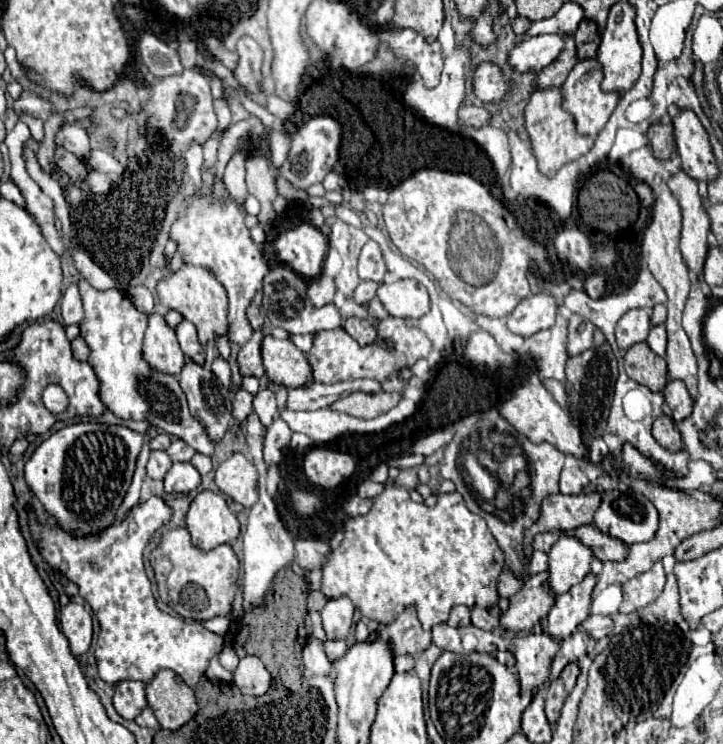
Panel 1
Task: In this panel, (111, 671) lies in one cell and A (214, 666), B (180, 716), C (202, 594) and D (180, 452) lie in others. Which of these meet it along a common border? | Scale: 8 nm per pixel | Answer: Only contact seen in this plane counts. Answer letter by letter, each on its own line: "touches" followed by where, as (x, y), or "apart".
A: touches (208, 661)
B: touches (175, 675)
C: touches (192, 620)
D: apart

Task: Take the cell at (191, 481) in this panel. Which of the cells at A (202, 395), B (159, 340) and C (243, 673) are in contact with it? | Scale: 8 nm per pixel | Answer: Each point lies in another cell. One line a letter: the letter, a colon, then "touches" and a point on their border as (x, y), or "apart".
A: apart
B: apart
C: apart

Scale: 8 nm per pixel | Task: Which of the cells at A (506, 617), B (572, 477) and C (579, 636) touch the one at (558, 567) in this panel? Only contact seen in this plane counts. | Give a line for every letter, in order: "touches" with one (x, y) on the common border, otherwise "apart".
A: touches (547, 586)
B: apart
C: apart

